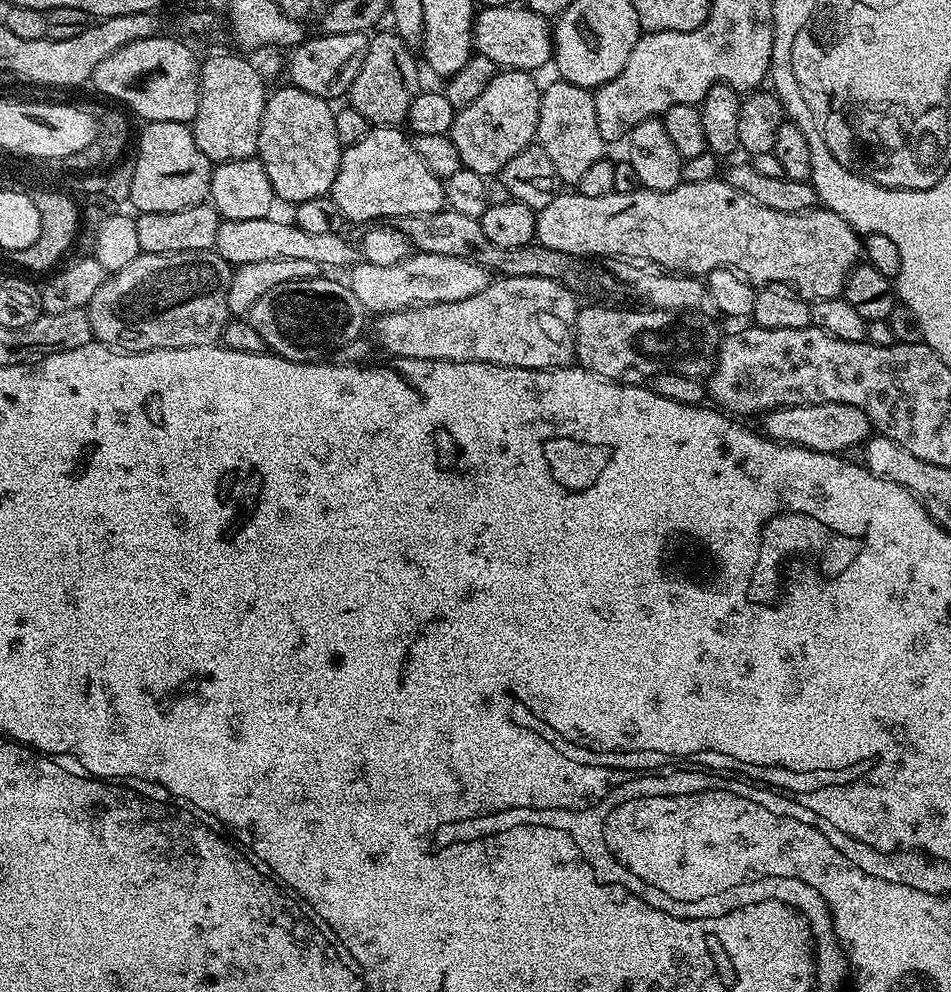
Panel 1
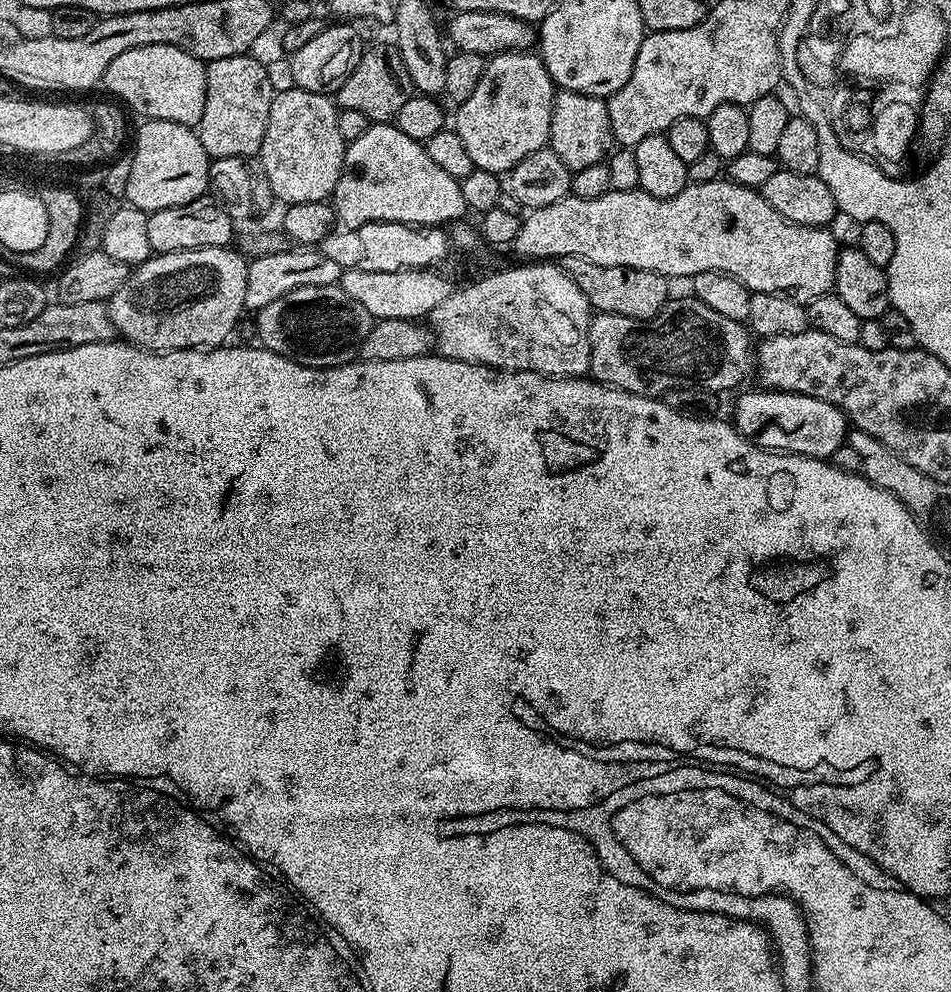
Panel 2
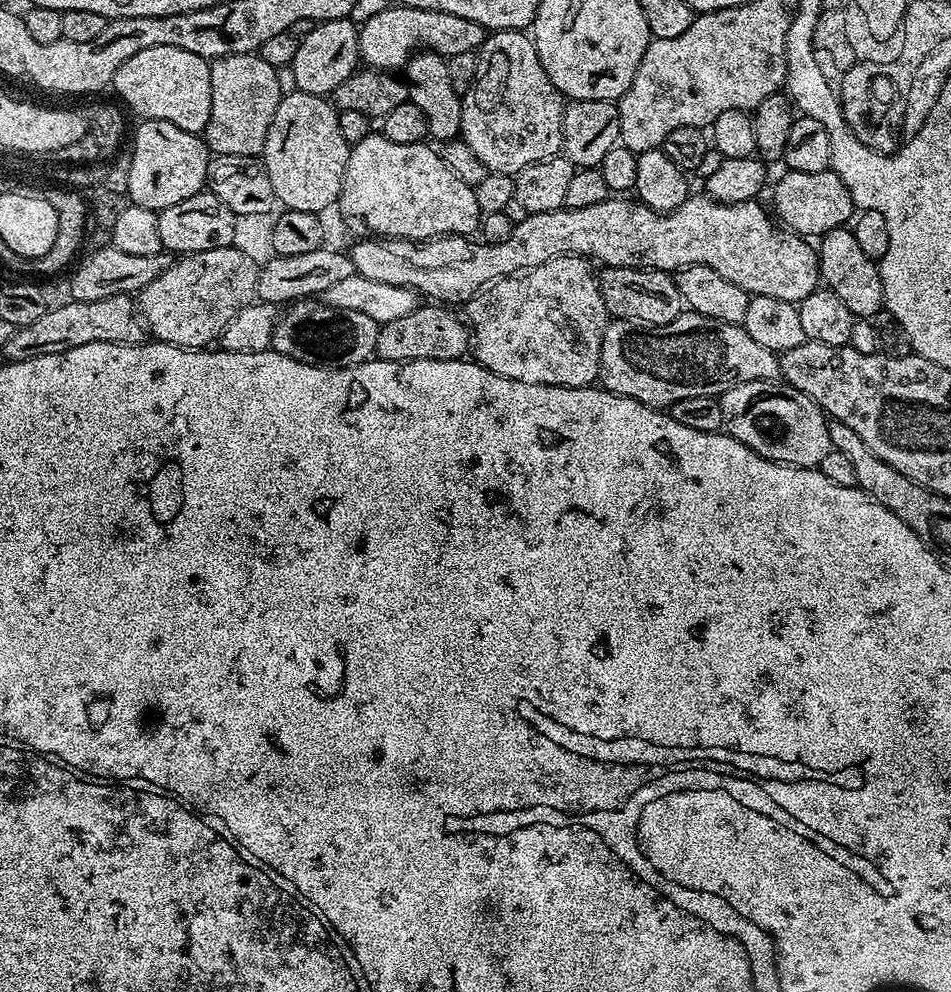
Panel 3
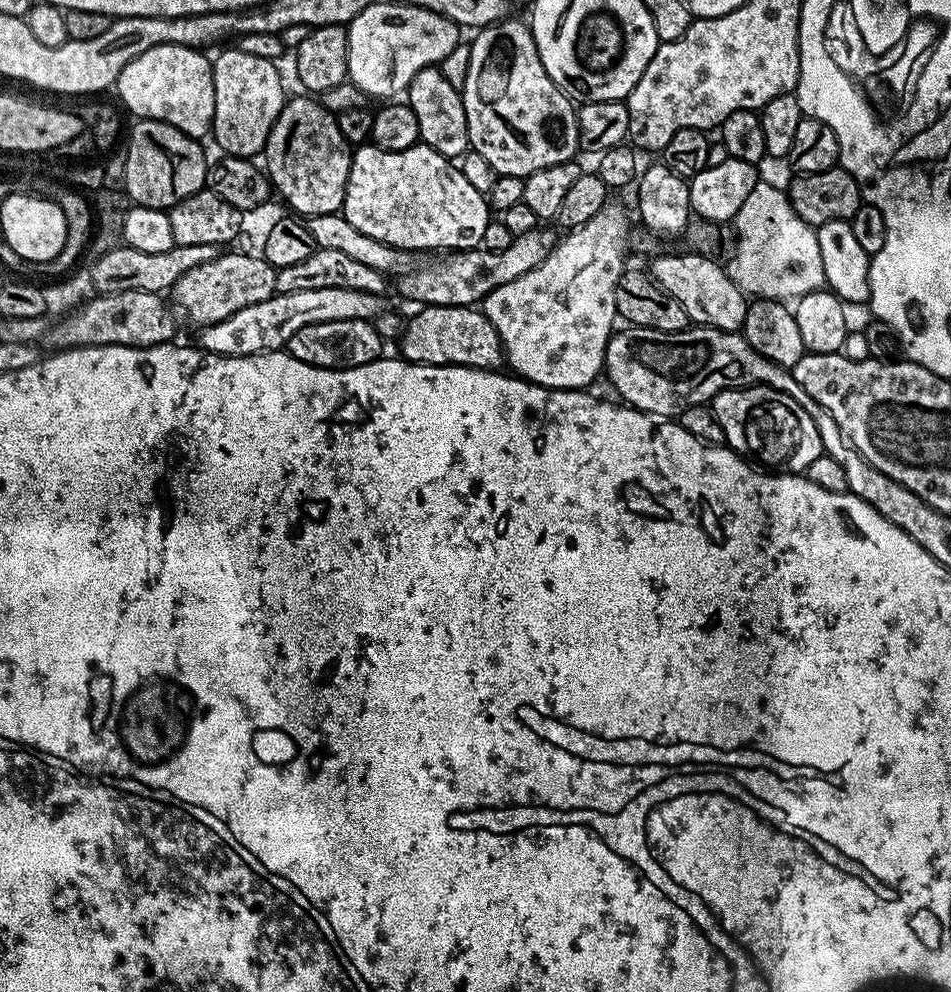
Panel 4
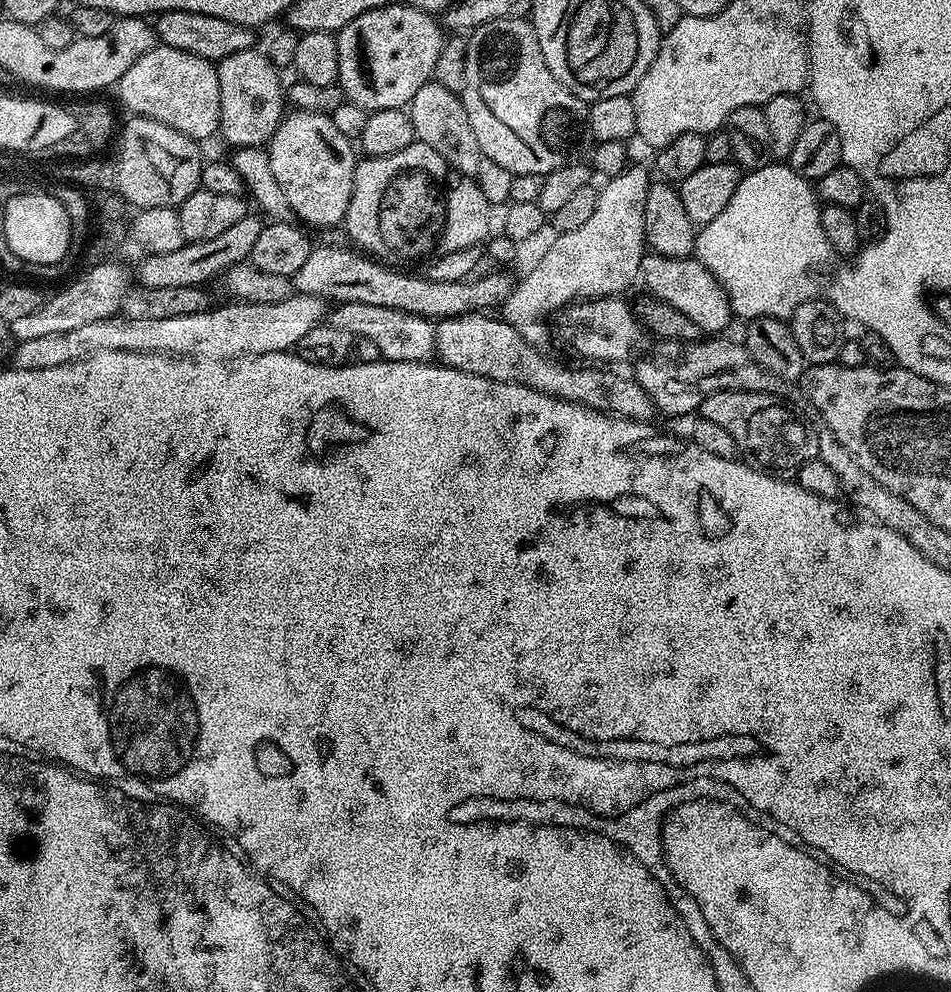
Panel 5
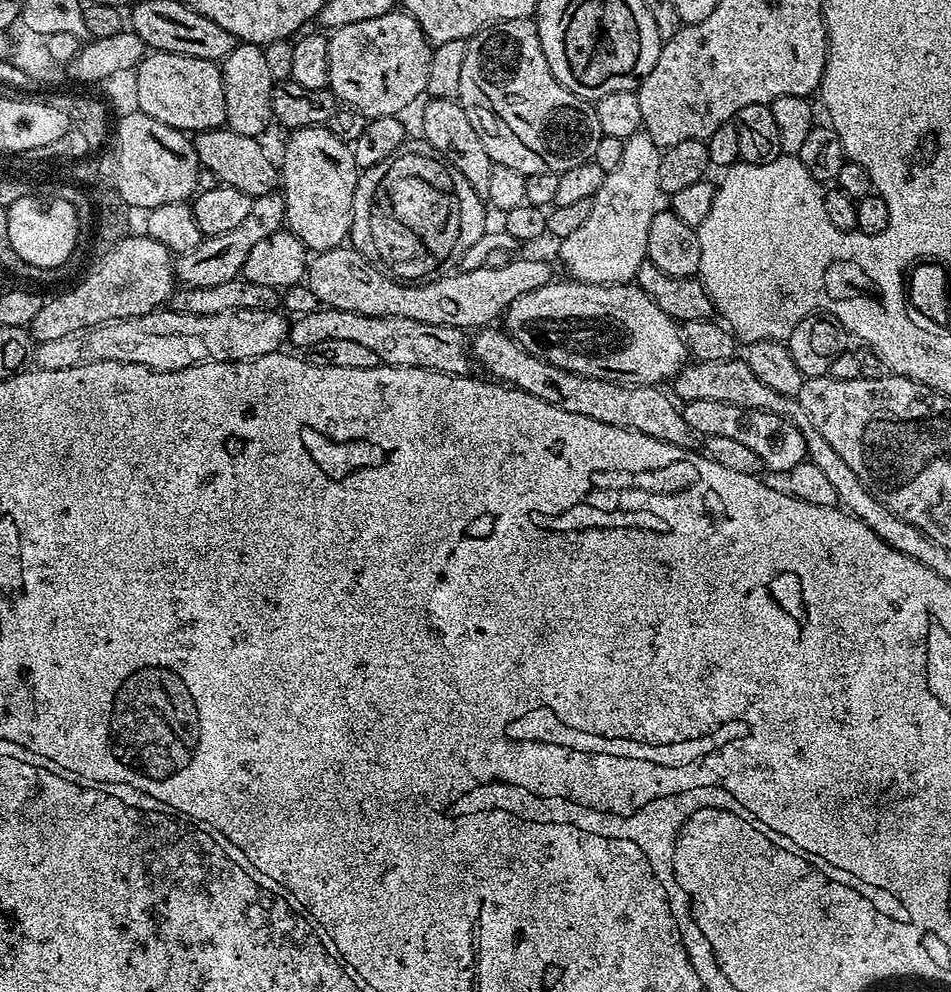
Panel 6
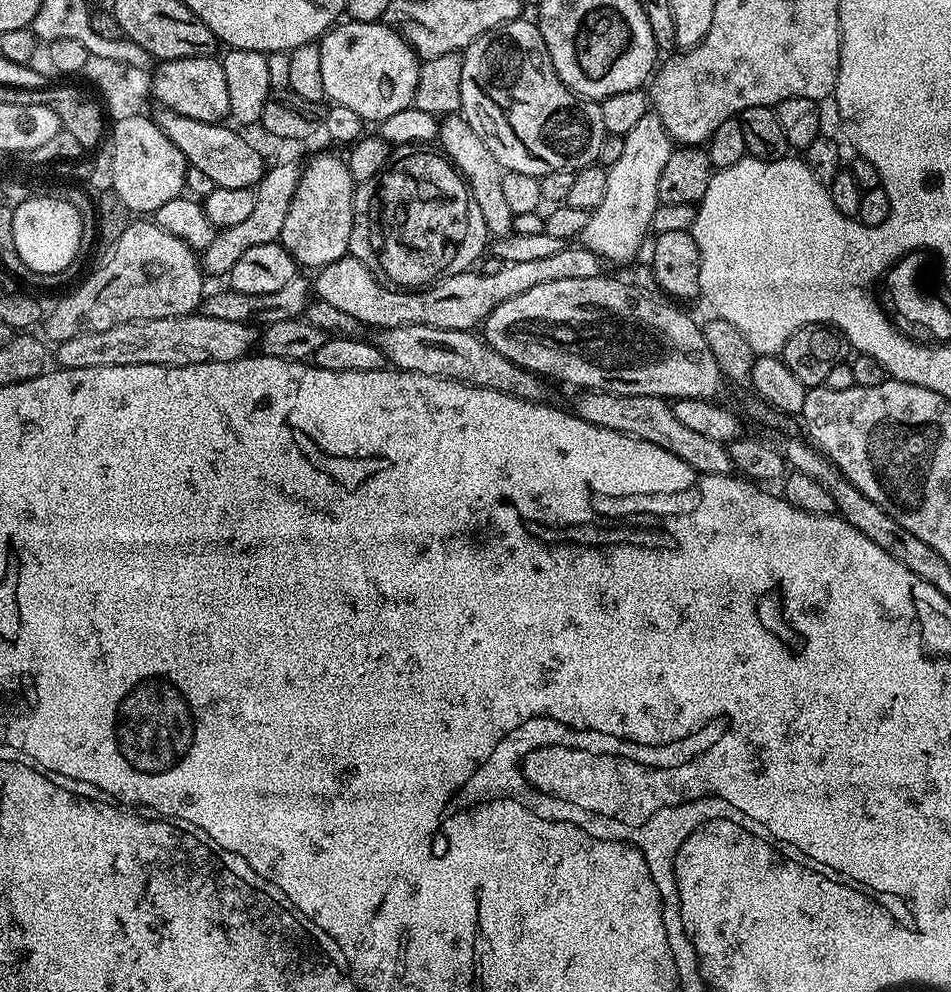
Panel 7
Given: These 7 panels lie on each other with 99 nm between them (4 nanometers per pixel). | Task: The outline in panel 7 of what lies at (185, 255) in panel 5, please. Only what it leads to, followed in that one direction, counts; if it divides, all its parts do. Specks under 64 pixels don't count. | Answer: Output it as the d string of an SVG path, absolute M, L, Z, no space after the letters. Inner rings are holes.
M276 164L267 169L259 184L255 186L254 214L242 222L242 226L221 228L216 233L214 242L206 246L202 253L202 267L209 277L227 277L229 270L254 246L266 246L266 242L277 242L282 230L282 222L286 222L286 210L290 210L290 202L294 198L296 188L300 184L302 175L301 165Z

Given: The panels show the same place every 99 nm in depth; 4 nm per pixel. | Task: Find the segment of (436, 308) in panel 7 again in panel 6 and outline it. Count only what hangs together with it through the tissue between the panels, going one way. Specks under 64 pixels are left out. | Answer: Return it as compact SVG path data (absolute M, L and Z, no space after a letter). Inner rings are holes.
M341 246L315 253L309 259L306 273L308 289L312 291L314 298L323 307L354 310L354 314L414 318L414 322L430 322L461 330L469 330L468 328L479 330L499 321L509 306L518 298L522 298L522 294L530 294L530 290L553 283L553 280L552 268L546 261L514 258L510 262L506 262L506 266L497 268L475 268L469 272L456 270L451 274L440 274L423 282L401 282L369 262L361 252L357 252L351 246Z

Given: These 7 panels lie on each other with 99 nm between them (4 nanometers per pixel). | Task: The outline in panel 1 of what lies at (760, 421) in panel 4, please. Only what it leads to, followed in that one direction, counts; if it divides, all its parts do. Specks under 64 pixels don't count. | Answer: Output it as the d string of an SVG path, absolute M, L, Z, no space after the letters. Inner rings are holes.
M838 402L776 408L772 412L763 413L763 420L762 432L769 440L777 440L780 444L795 444L797 448L809 448L815 452L843 454L846 446L864 444L874 432L870 418L858 410L858 406Z

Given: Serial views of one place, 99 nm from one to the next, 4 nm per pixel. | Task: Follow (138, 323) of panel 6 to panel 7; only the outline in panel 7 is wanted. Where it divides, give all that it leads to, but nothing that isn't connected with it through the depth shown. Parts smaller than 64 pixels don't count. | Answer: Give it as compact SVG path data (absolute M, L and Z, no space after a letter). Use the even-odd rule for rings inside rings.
M203 314L122 322L118 326L110 326L110 330L87 332L78 334L78 338L59 341L54 348L54 360L62 368L139 364L181 368L187 364L230 362L241 360L253 351L258 332L252 327L248 322L225 322L223 318L210 318Z

